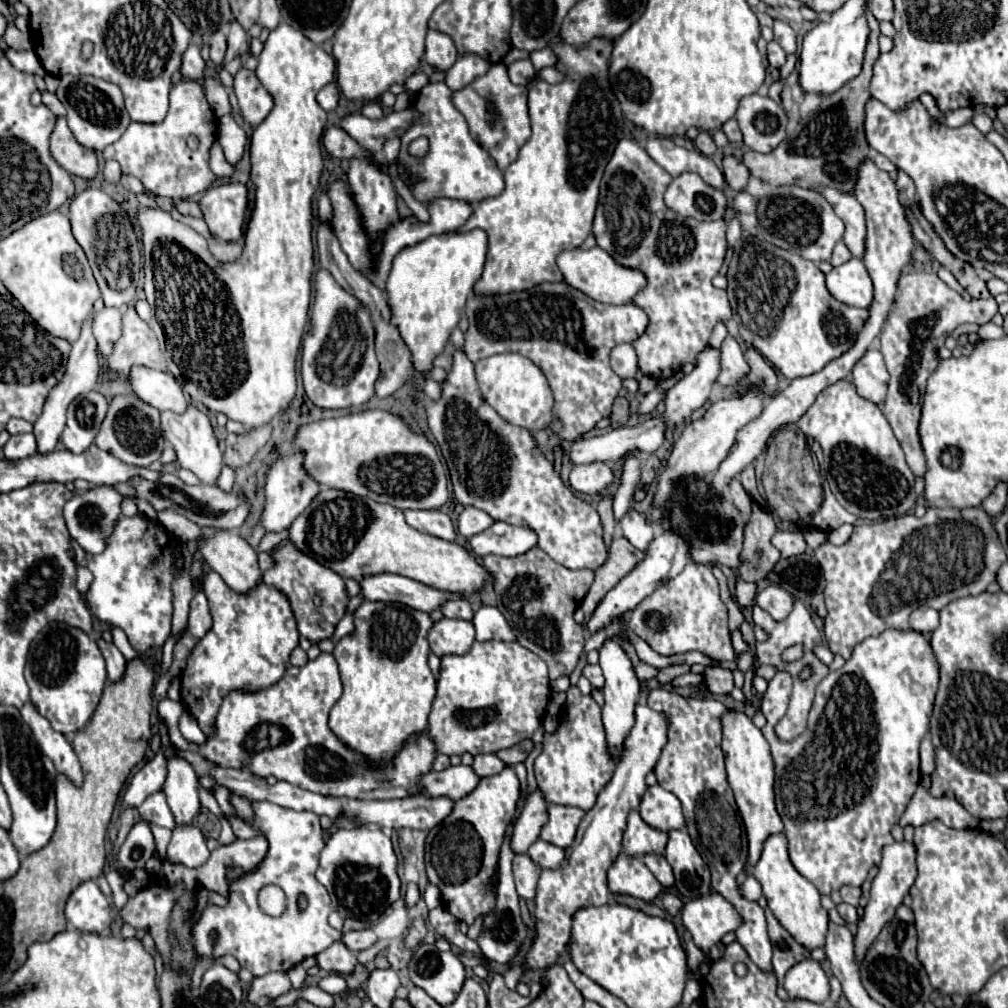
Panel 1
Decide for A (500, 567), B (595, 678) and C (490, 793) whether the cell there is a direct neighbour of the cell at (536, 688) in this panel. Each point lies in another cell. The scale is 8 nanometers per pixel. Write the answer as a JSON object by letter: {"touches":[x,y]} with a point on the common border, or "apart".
{"A":{"touches":[530,650]},"B":"apart","C":"apart"}

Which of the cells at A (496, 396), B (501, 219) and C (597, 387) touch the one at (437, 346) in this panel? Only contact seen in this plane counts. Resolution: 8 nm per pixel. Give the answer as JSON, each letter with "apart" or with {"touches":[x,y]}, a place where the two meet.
{"A":"apart","B":{"touches":[486,250]},"C":{"touches":[466,301]}}

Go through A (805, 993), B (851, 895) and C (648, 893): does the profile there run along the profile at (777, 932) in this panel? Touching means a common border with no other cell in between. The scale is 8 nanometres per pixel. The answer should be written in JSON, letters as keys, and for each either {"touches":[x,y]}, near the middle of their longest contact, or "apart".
{"A":{"touches":[795,963]},"B":"apart","C":"apart"}

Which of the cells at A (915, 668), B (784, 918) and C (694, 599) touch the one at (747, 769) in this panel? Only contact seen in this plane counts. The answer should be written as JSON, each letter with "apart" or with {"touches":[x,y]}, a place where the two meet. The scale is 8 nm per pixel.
{"A":{"touches":[773,779]},"B":{"touches":[762,848]},"C":"apart"}

